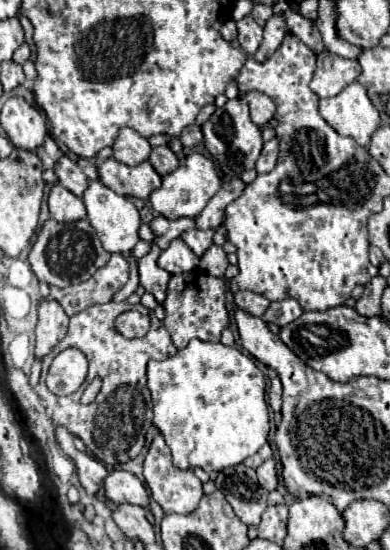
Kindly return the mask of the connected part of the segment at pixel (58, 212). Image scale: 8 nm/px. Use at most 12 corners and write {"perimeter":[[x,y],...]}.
{"perimeter":[[61,184],[51,188],[49,212],[57,222],[87,216],[83,200]]}

